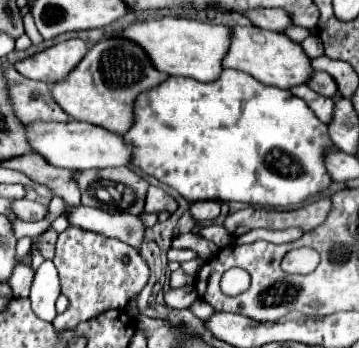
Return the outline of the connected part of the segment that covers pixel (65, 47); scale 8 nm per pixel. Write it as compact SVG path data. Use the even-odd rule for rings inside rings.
M82 39L62 41L34 57L28 57L22 63L16 63L16 69L28 79L54 85L56 81L62 81L80 63L86 51L88 45Z

